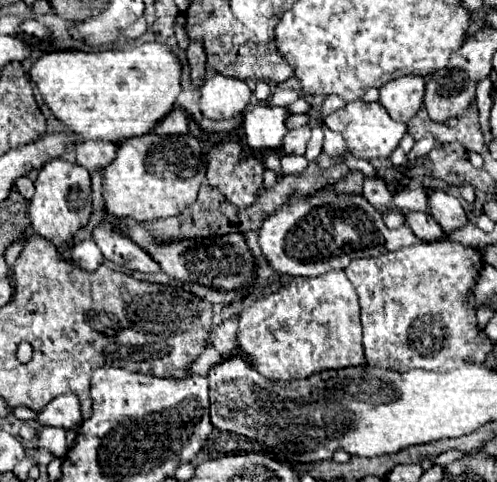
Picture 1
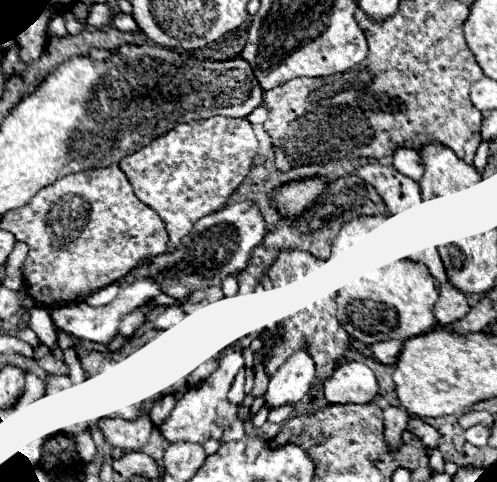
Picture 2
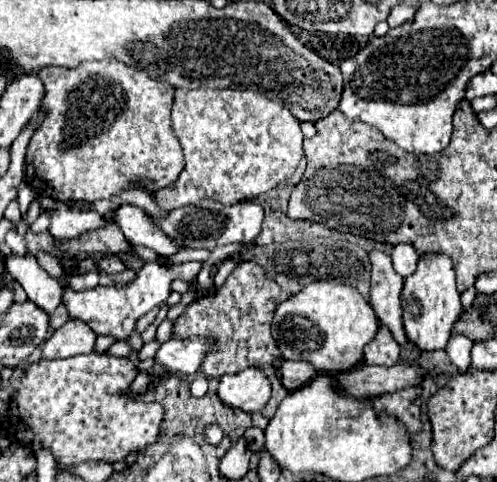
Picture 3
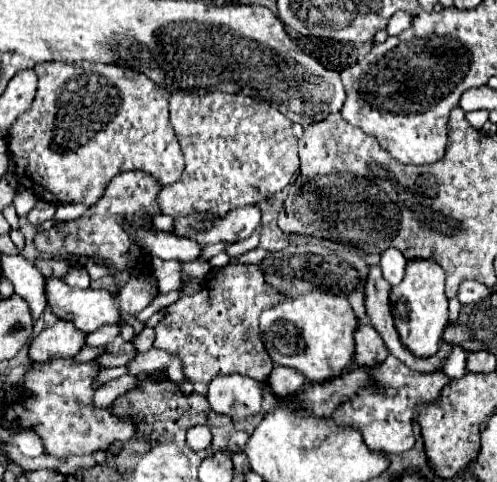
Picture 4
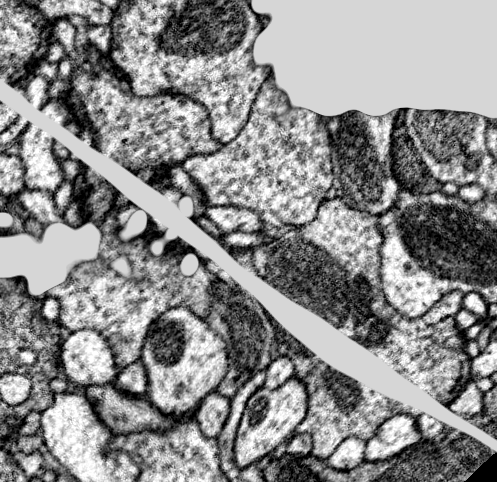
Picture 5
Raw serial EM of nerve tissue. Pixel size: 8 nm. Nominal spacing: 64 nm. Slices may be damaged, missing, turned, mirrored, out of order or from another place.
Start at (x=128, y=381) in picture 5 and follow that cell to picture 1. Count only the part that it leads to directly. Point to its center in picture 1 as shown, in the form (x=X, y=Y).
(x=175, y=122)

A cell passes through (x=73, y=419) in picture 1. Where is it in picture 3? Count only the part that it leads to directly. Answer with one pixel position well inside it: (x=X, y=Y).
(x=491, y=119)

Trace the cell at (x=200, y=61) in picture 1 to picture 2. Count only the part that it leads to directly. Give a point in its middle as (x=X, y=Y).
(x=396, y=419)

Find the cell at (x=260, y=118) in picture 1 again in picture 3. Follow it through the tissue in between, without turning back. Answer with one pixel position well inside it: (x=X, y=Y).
(x=180, y=356)

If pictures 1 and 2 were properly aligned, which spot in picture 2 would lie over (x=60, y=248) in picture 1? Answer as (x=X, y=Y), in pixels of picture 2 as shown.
(x=444, y=161)

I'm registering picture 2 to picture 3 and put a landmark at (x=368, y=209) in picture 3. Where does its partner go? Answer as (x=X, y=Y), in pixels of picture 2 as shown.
(x=344, y=138)

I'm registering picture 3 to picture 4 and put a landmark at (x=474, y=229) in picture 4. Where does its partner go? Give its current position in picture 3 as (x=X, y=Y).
(x=481, y=217)

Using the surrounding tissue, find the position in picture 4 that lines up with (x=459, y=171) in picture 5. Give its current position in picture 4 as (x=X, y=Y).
(x=375, y=17)

